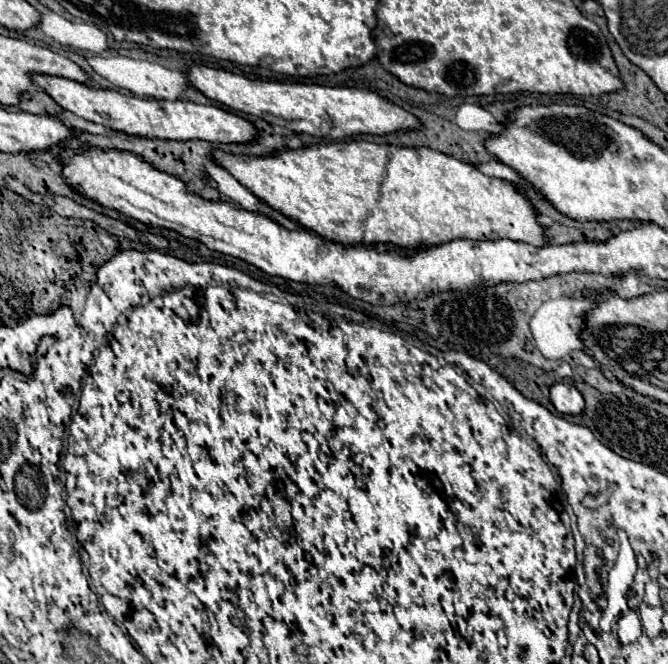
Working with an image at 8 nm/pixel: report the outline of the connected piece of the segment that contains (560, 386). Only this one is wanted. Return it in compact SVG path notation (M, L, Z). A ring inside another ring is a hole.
M556 383L550 387L550 401L562 415L578 415L584 409L584 399L576 387L568 383Z

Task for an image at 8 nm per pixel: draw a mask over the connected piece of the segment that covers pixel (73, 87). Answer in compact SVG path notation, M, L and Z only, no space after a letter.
M30 73L30 79L44 89L60 107L84 117L88 121L106 125L110 129L138 135L138 137L158 137L158 139L206 139L212 143L248 143L256 137L256 129L246 119L228 113L216 105L200 105L194 101L166 101L166 99L142 99L136 95L124 95L114 89L96 89L72 79Z

